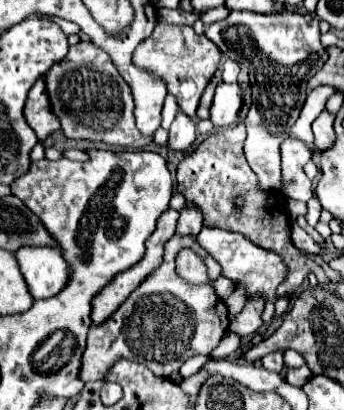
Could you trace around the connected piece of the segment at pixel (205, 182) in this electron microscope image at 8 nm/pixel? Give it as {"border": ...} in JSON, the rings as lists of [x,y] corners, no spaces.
{"border":[[[242,122],[232,128],[224,128],[210,134],[194,152],[186,154],[184,160],[178,164],[176,190],[186,198],[186,204],[194,204],[202,212],[204,226],[240,232],[254,244],[278,252],[288,264],[288,280],[280,284],[278,296],[292,296],[310,272],[322,272],[322,268],[292,246],[286,200],[282,200],[278,192],[264,192],[260,188],[256,174],[246,162],[242,150],[244,140],[246,128]]]}

